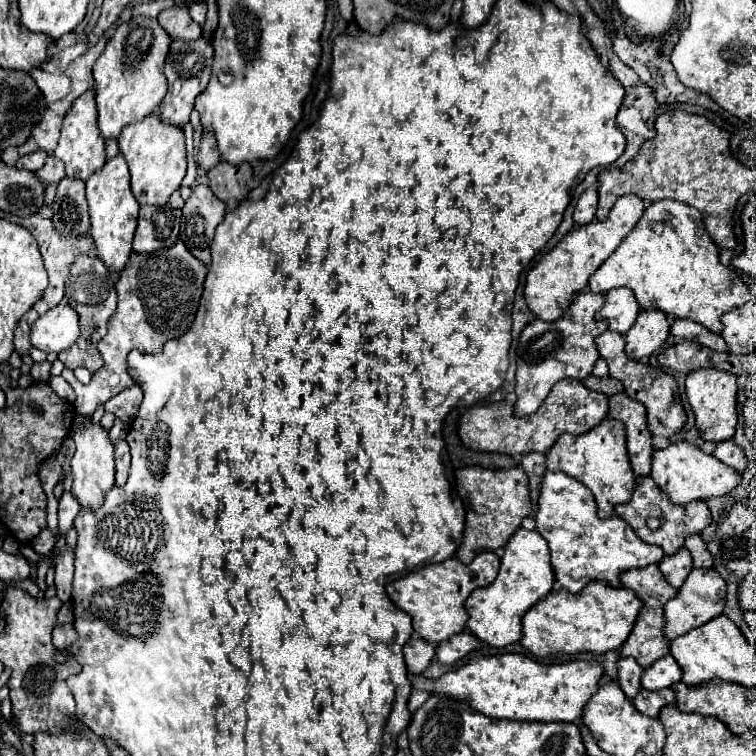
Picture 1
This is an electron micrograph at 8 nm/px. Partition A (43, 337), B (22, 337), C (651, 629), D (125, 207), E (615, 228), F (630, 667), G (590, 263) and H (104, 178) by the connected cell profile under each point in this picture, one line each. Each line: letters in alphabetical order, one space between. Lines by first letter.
A
B
C
D H
E G
F

